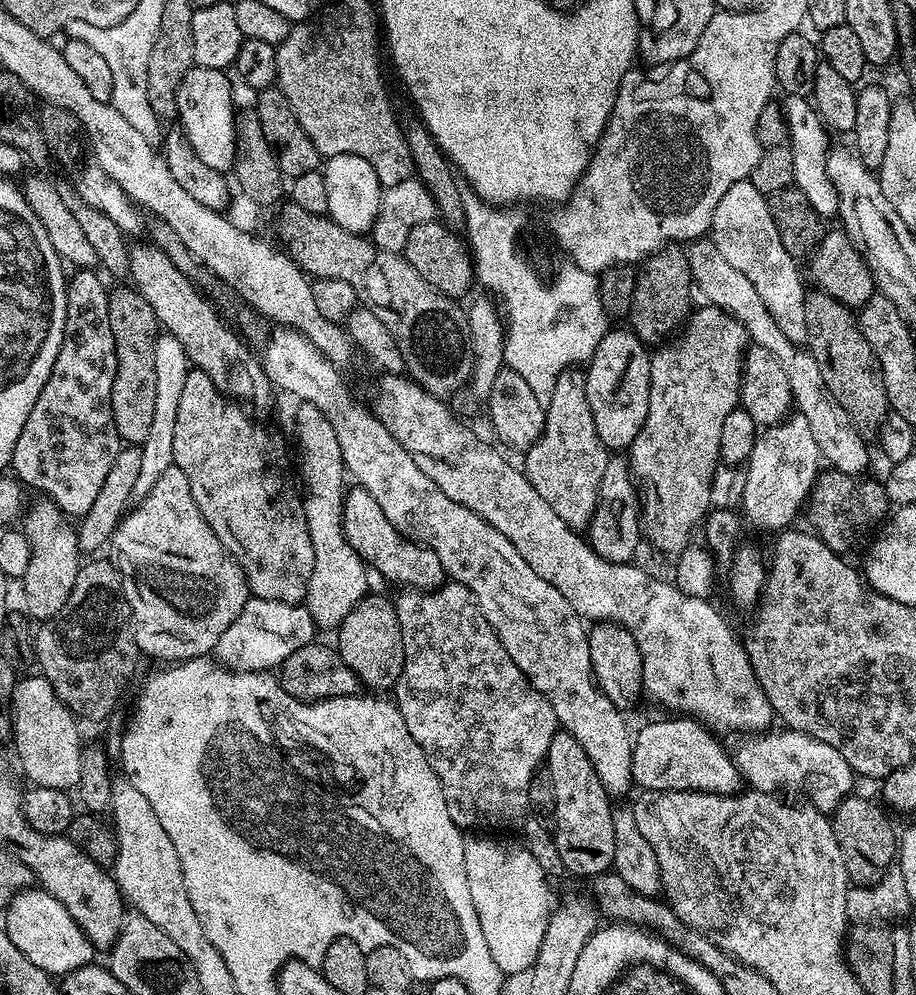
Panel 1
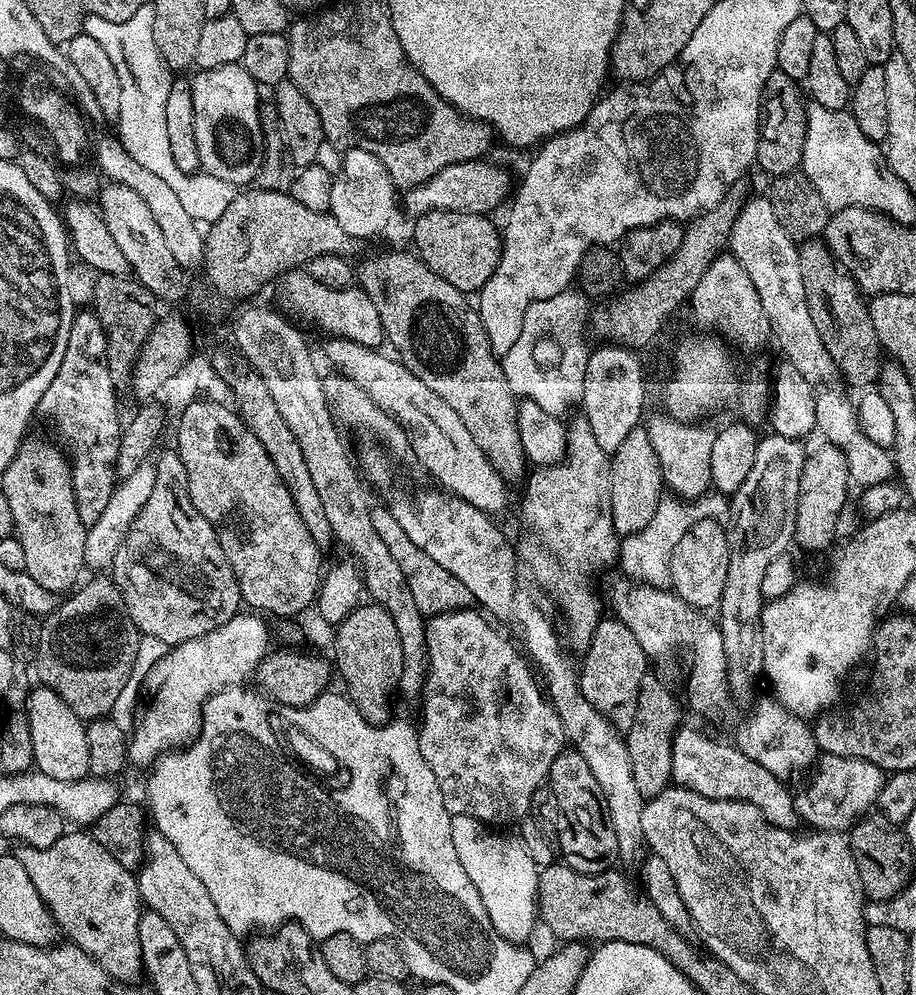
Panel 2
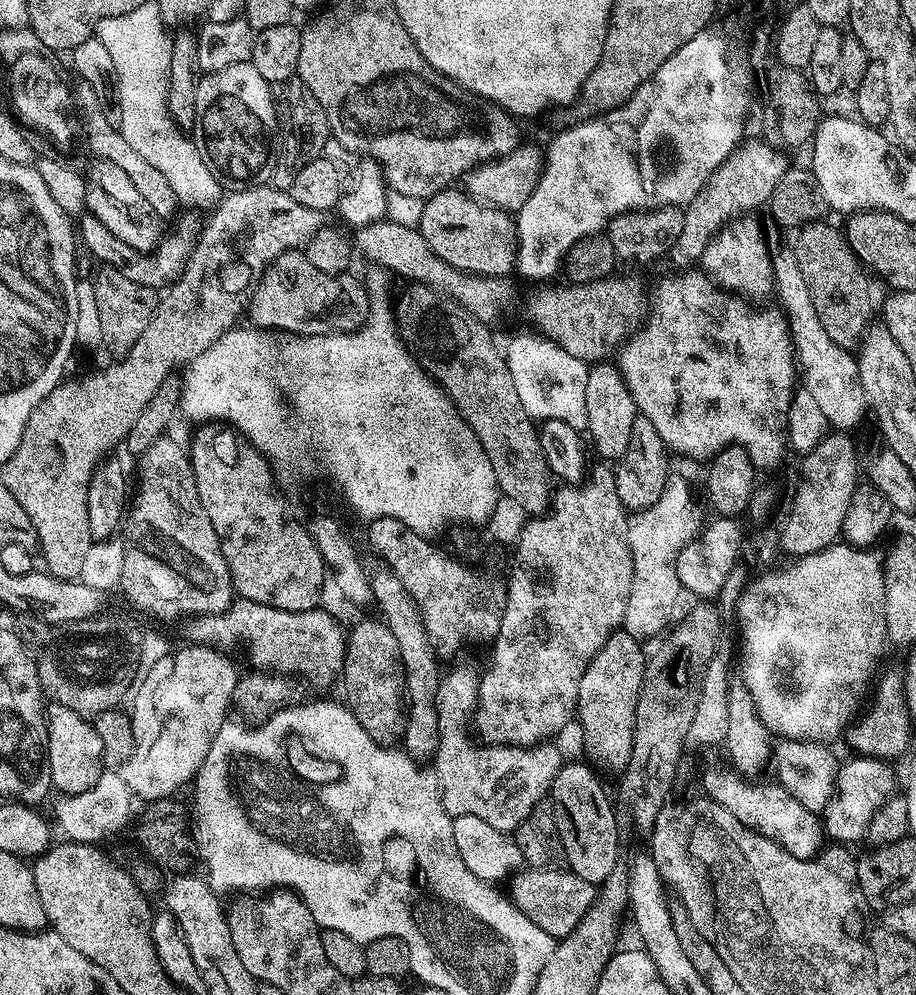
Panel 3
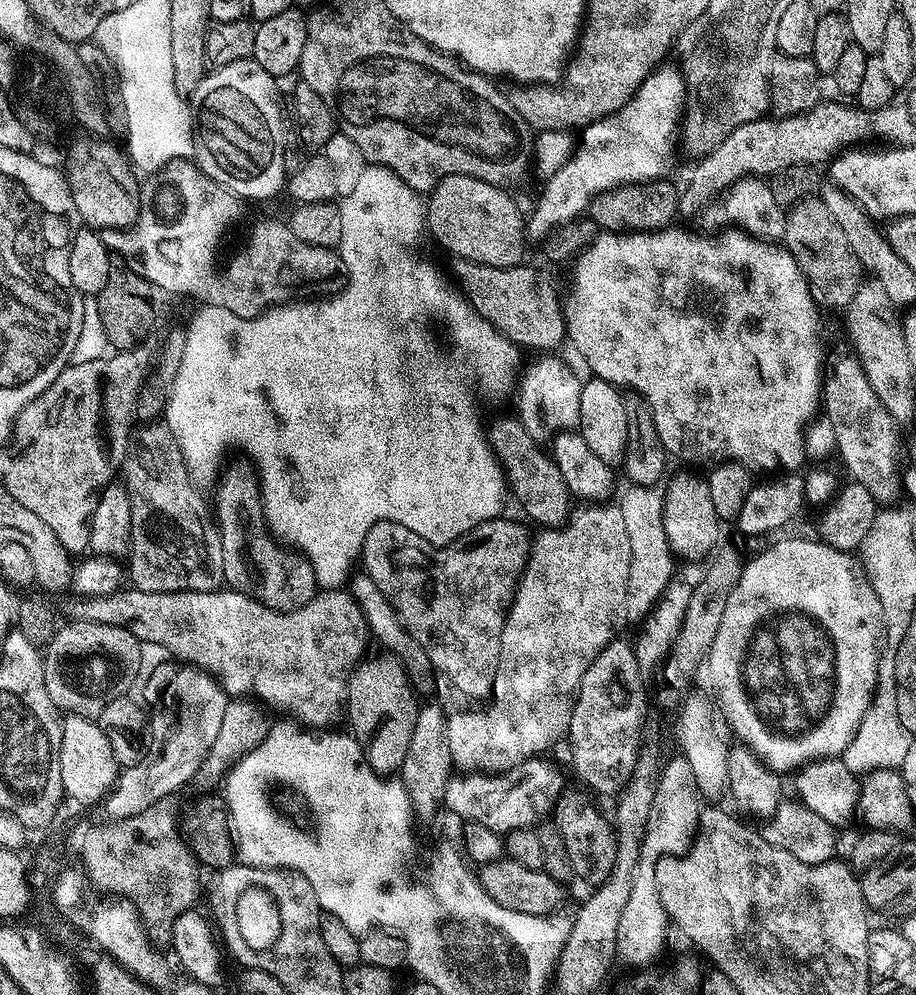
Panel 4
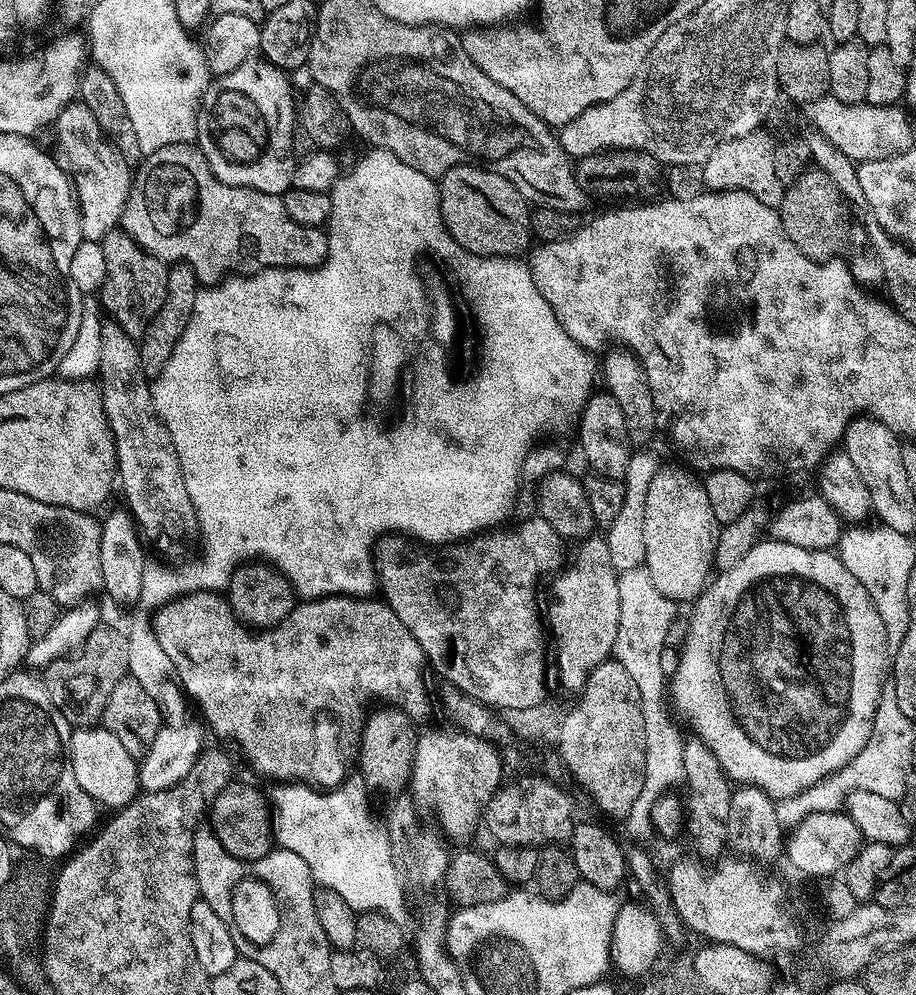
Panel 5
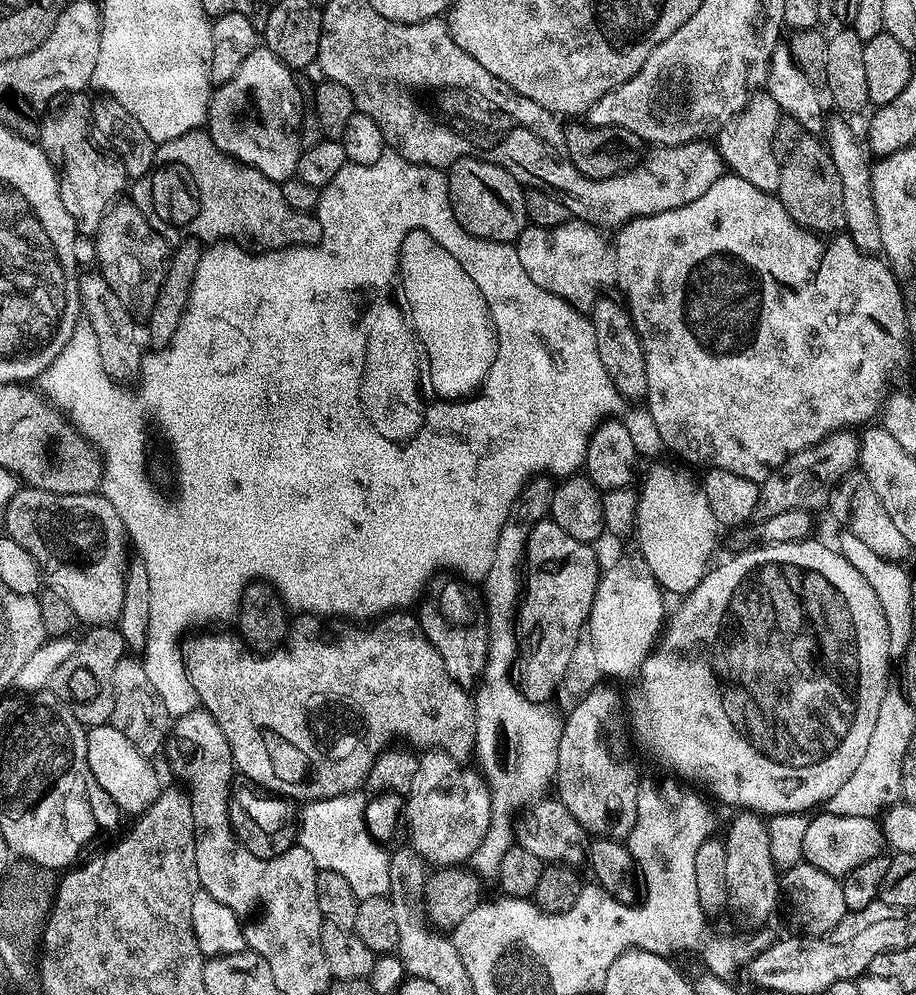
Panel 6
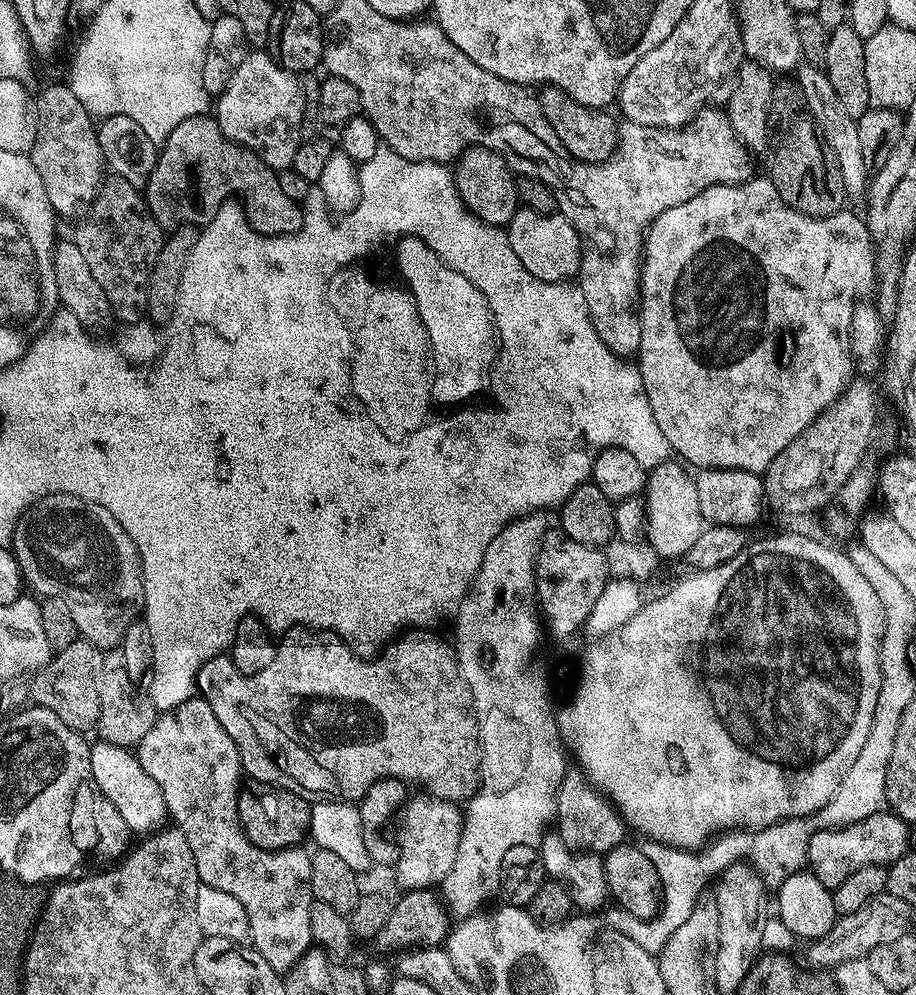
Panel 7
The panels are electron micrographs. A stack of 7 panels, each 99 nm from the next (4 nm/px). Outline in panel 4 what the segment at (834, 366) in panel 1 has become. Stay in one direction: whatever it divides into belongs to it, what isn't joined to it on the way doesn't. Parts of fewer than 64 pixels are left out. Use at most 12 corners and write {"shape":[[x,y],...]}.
{"shape":[[819,195],[787,209],[782,244],[812,301],[847,309],[862,267]]}

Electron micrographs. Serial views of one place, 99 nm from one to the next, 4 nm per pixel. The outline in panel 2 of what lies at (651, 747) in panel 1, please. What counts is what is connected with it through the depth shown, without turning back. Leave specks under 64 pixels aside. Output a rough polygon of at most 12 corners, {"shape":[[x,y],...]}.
{"shape":[[681,727],[672,784],[801,823],[781,777],[735,743]]}

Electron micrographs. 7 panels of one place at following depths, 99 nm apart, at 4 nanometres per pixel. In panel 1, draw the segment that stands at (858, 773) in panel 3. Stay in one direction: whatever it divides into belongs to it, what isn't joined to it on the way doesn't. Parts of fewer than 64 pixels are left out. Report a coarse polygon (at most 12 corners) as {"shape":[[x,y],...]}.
{"shape":[[805,732],[734,748],[753,789],[800,791],[831,814],[853,795],[850,762]]}

